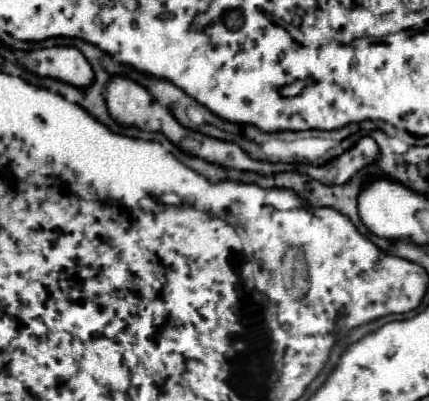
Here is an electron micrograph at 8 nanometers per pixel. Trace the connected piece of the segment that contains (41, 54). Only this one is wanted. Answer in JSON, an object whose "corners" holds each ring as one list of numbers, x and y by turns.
{"corners":[[75,47,31,51,31,71,39,77,51,77,79,89,89,87,95,77,89,61]]}

